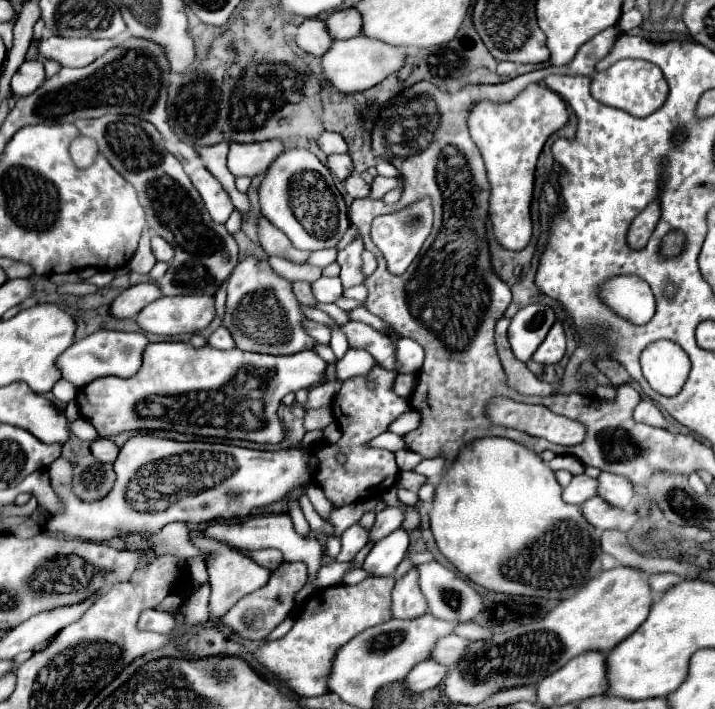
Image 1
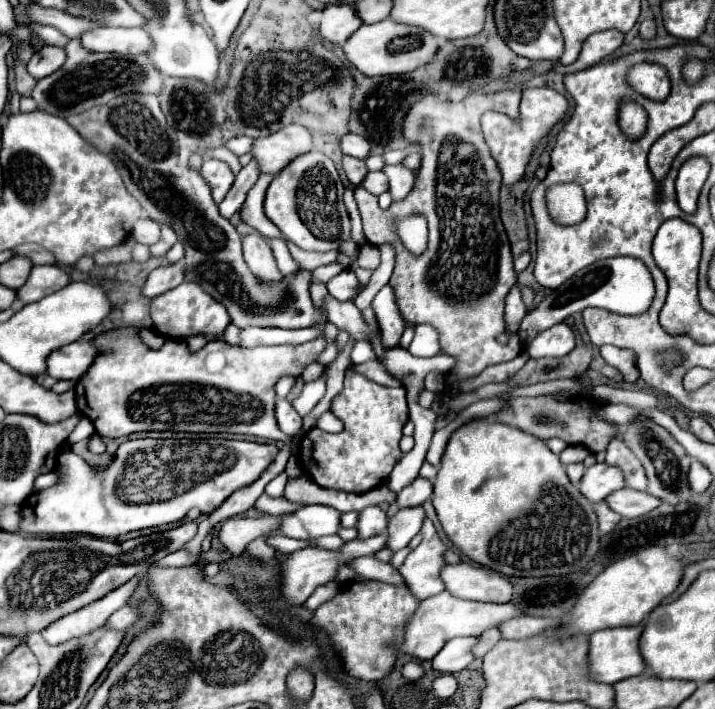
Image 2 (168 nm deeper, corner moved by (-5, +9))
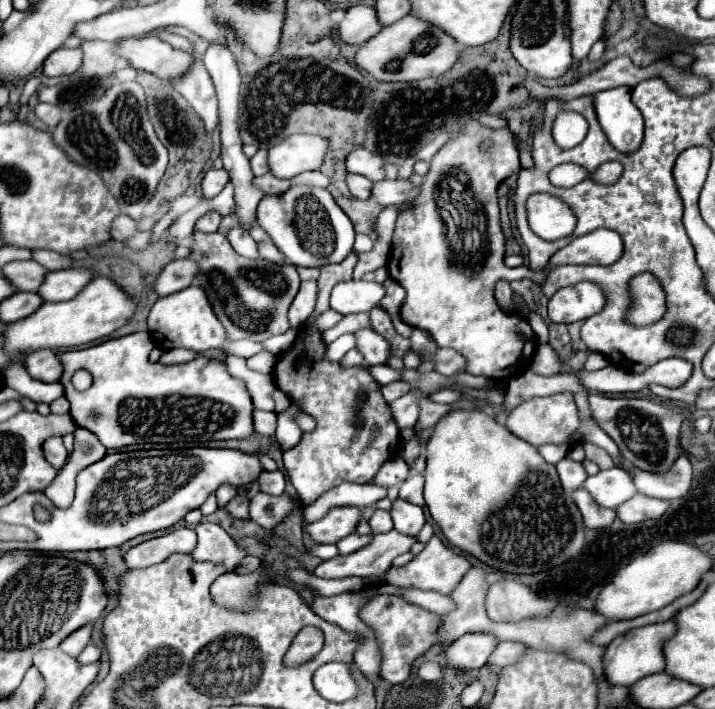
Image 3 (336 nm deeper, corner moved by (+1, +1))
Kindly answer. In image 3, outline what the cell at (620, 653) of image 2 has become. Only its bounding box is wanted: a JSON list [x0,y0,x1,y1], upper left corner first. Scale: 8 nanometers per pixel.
[602,622,674,686]

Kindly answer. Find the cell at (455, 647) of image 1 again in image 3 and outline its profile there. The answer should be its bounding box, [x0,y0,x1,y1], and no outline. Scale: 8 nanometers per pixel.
[488,642,524,668]

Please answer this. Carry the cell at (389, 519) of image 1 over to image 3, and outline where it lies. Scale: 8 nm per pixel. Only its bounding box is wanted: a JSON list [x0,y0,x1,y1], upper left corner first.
[400,474,424,506]

